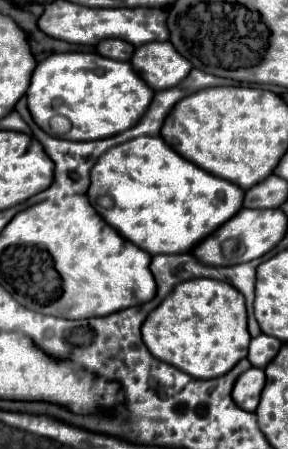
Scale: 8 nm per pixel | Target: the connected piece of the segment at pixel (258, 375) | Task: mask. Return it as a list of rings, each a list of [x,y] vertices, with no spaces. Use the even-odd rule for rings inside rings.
[[[259,367],[247,369],[233,387],[233,399],[243,411],[255,411],[265,387],[265,371]]]

